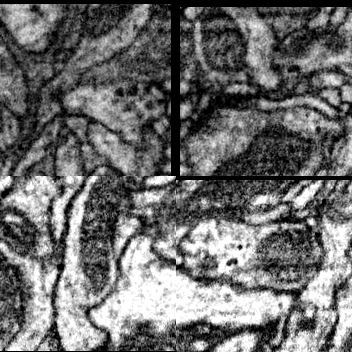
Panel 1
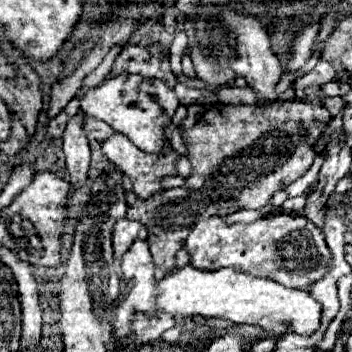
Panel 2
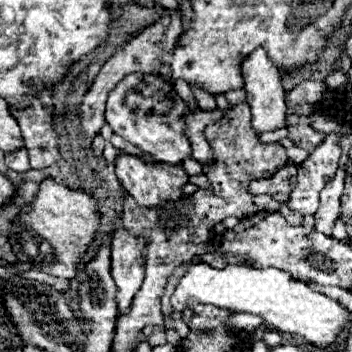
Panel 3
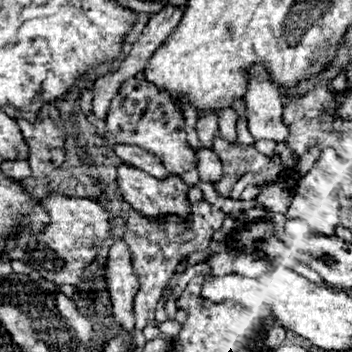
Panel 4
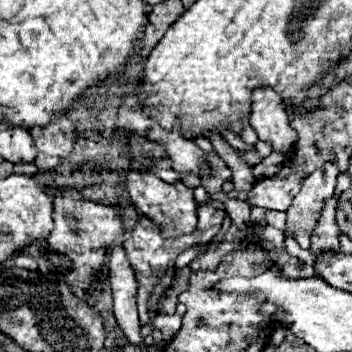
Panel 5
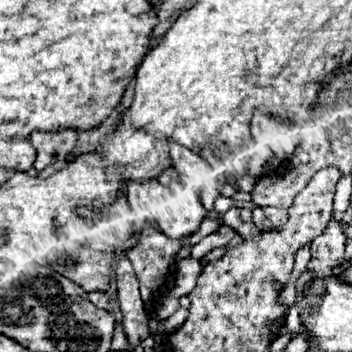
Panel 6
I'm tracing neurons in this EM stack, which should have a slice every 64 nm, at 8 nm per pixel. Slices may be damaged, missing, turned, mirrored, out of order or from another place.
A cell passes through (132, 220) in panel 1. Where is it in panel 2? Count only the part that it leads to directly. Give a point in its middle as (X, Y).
(126, 231)

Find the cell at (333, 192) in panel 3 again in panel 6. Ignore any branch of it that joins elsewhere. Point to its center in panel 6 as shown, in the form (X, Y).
(328, 251)

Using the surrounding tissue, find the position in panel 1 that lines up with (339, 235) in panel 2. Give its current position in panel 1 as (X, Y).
(339, 239)

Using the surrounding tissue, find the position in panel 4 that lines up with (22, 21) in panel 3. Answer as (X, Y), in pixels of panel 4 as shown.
(20, 24)

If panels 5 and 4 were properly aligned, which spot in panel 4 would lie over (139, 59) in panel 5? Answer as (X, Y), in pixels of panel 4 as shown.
(137, 62)

